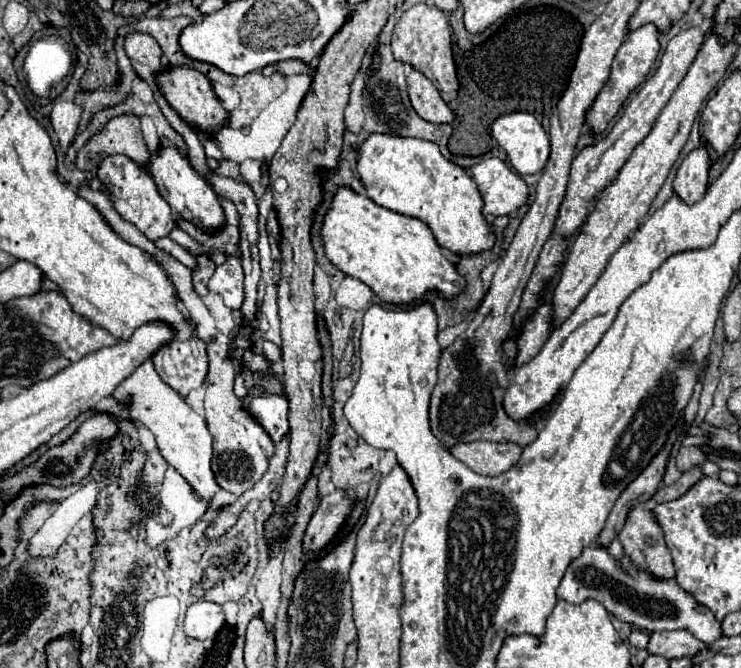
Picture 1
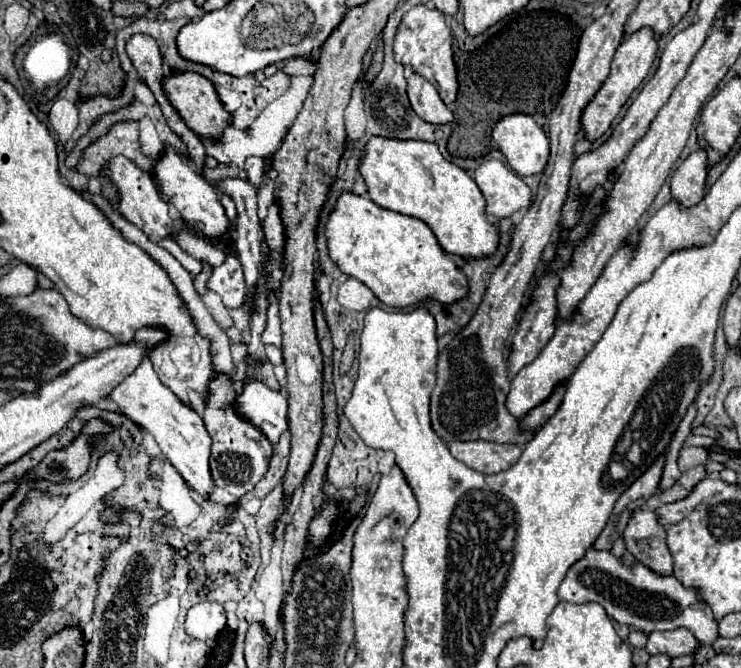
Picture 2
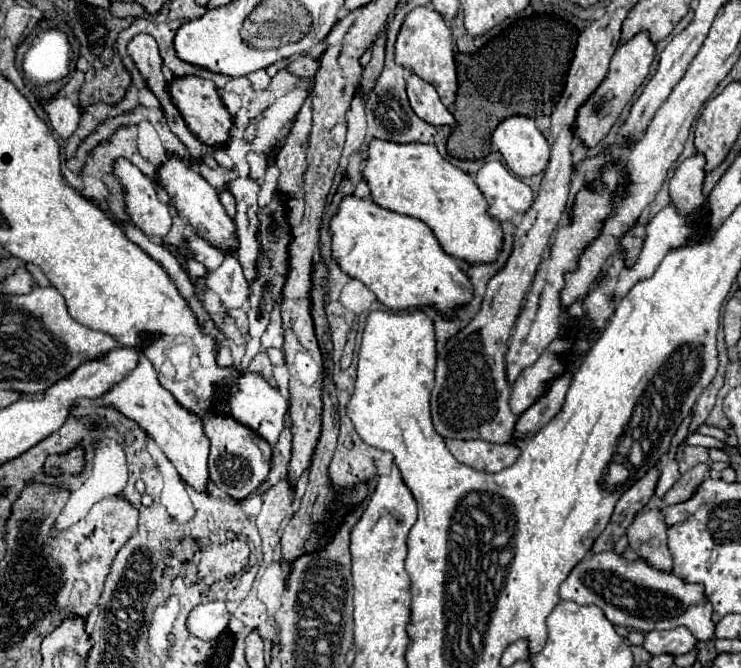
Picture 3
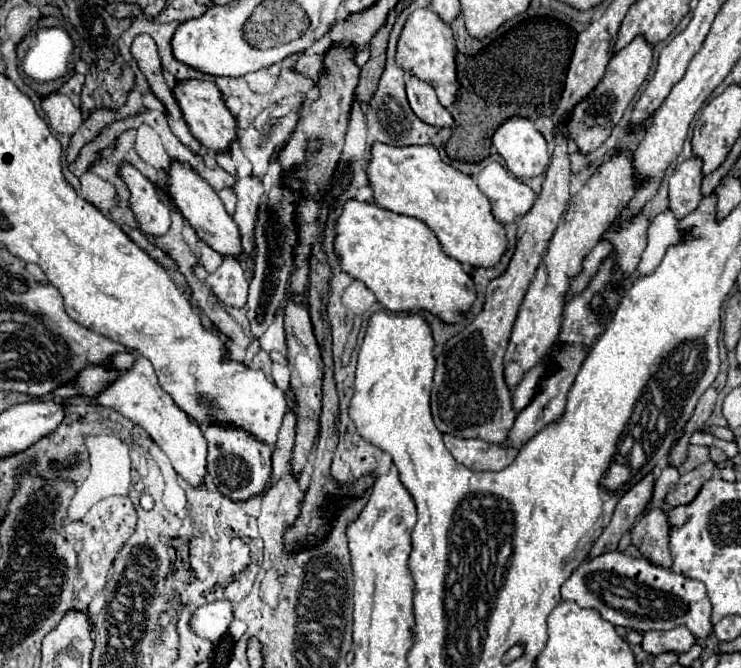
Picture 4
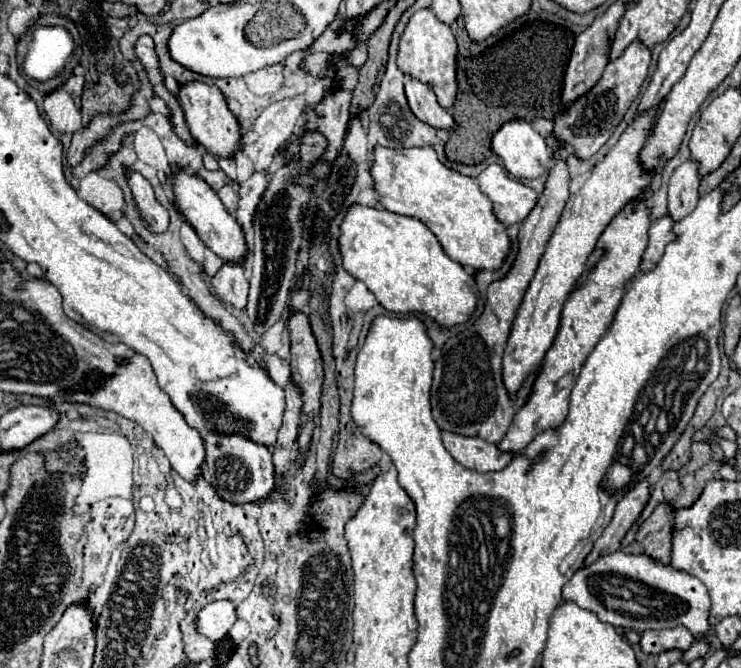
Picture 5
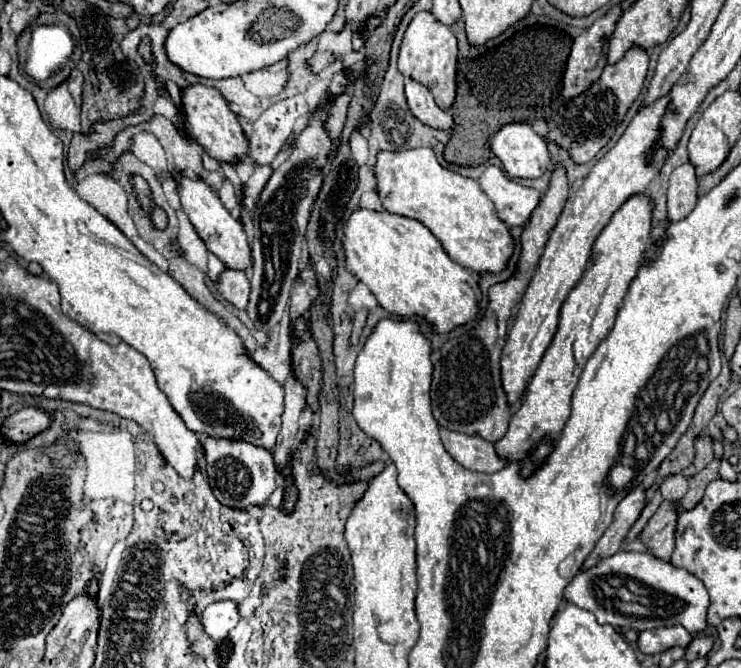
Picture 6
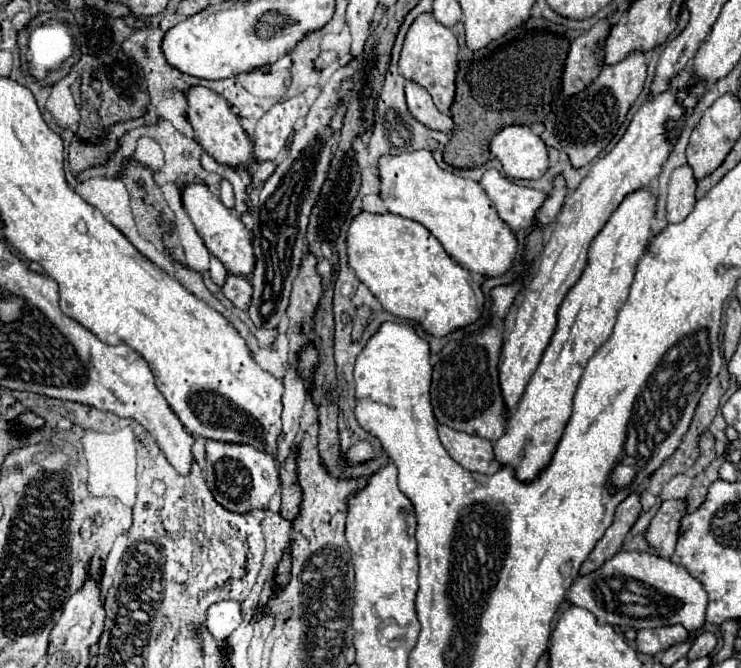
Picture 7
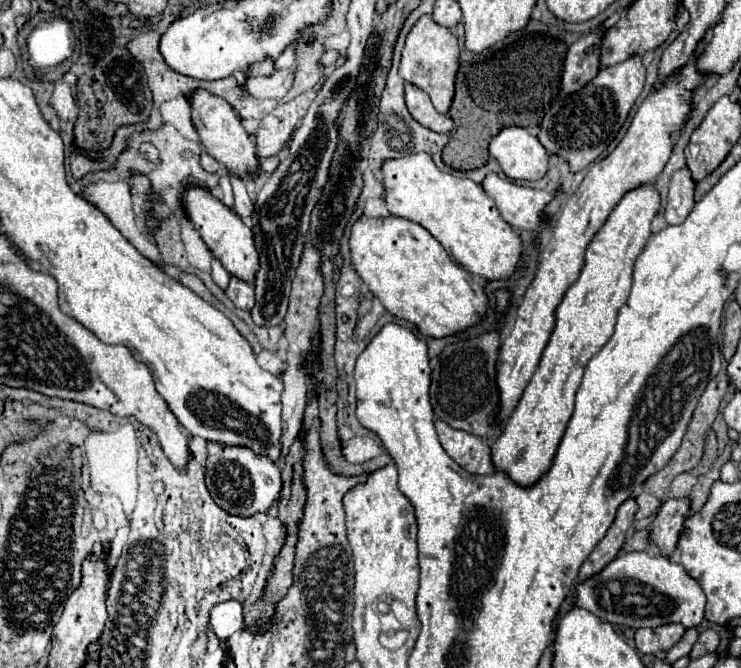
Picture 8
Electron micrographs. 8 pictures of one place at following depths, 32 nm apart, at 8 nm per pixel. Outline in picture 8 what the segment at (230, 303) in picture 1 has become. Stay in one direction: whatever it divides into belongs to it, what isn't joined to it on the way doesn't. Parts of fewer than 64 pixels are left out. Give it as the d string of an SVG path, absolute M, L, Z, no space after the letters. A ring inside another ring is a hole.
M238 278L230 280L230 286L226 288L226 296L234 302L236 308L240 310L252 310L252 304L256 302L252 296L252 284L242 282Z

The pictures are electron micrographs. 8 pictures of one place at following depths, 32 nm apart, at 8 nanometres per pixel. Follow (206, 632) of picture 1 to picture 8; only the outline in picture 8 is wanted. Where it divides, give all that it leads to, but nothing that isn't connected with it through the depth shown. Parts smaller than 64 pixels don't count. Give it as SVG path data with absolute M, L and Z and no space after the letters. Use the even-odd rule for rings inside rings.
M228 600L222 604L216 604L210 612L210 628L220 640L230 638L234 632L238 632L244 626L244 610L242 602Z

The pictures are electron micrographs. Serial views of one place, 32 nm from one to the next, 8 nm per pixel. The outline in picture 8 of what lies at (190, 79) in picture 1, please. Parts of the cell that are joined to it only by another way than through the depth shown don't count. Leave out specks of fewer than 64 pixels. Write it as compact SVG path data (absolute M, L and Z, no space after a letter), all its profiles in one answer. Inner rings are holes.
M196 90L190 98L190 104L192 104L192 122L196 126L196 132L206 152L214 160L218 160L230 174L242 180L252 180L256 172L260 170L260 158L256 154L256 140L242 128L240 118L232 110L232 106L224 98L212 96L206 90Z

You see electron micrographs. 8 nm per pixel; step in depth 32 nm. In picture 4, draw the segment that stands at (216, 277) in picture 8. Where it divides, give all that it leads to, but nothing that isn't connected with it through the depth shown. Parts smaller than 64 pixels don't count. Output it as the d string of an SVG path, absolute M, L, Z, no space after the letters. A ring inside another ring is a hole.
M200 242L198 246L200 246L200 250L202 250L202 258L200 258L200 264L206 268L206 272L208 272L208 274L216 272L216 268L222 264L222 256L220 256L218 252L214 252L210 246L206 246L204 242Z

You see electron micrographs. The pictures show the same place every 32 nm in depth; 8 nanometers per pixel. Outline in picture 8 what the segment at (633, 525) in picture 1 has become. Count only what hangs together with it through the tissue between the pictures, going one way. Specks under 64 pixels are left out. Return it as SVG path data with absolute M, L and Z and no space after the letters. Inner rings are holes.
M670 498L666 500L650 530L650 540L658 544L664 556L670 556L678 544L680 532L684 528L684 520L690 516L690 498Z

